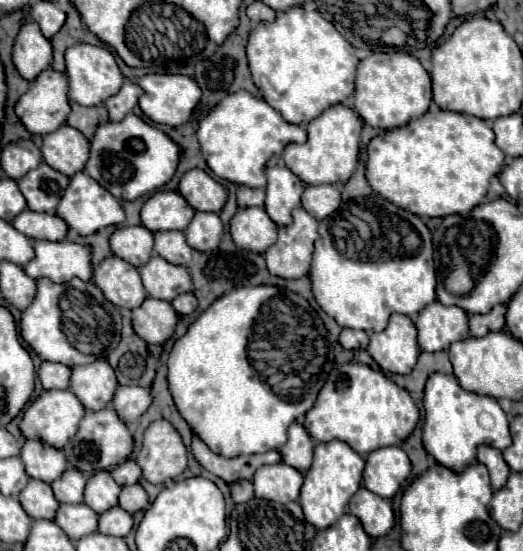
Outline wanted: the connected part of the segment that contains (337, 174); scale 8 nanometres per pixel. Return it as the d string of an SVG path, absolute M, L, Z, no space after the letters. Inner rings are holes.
M334 104L308 124L308 140L304 144L288 144L282 158L286 166L306 184L344 184L358 164L360 132L360 116L344 104Z

